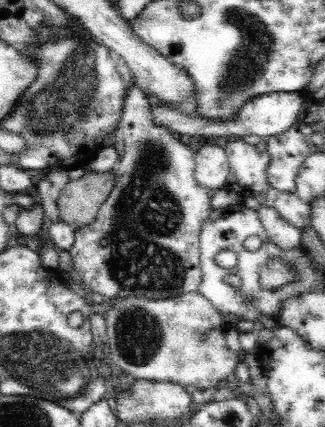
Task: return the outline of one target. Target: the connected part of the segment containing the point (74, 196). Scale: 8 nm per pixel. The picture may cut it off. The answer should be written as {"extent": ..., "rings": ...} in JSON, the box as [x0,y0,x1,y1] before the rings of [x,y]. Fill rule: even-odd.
{"extent":[57,168,117,228],"rings":[[[84,168],[83,175],[61,189],[57,206],[61,220],[79,228],[95,221],[101,205],[115,188],[117,173]]]}

